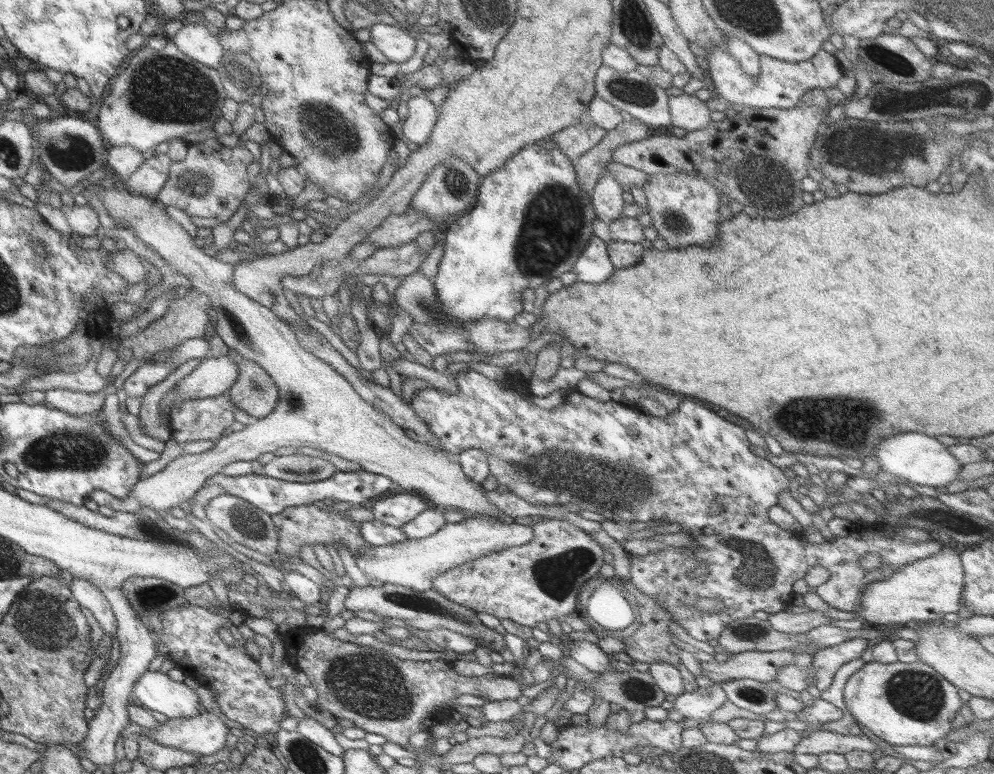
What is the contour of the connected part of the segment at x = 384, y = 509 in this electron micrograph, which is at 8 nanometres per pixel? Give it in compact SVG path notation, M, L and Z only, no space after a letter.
M396 490L376 500L371 511L374 520L398 528L430 508L429 502L421 496Z

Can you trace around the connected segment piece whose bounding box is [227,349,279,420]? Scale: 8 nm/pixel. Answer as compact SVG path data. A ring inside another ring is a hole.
M230 349L227 355L237 366L236 380L227 392L233 404L251 416L251 420L270 415L279 401L279 390L273 378L235 350Z

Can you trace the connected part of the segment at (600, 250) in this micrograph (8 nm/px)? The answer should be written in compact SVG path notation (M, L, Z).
M594 236L574 262L571 272L577 276L579 282L592 285L607 281L615 270L608 256L607 243Z

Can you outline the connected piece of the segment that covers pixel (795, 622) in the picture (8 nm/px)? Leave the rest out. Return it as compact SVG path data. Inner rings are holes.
M781 611L777 614L770 614L768 623L772 629L783 634L805 636L808 631L818 626L830 624L830 619L814 611L800 612L800 614Z

